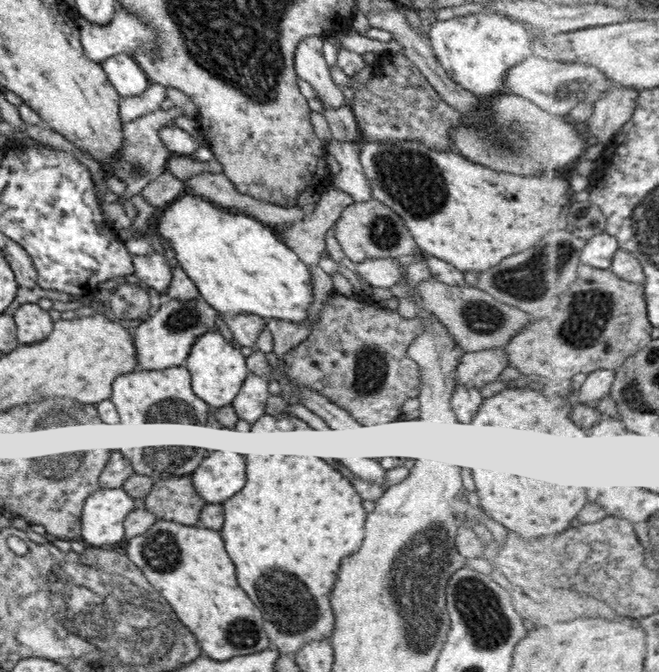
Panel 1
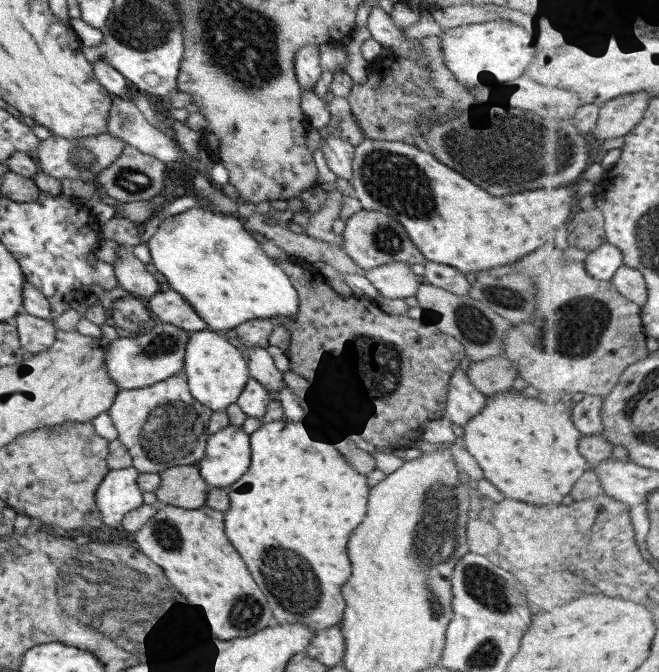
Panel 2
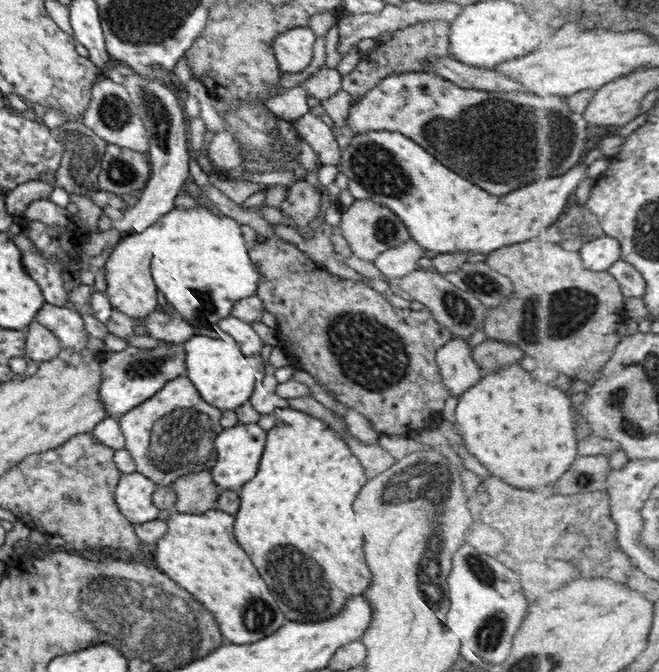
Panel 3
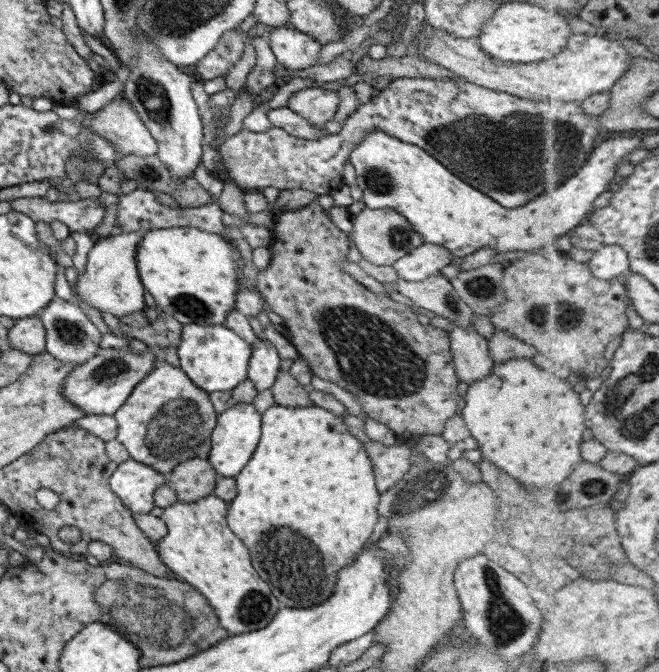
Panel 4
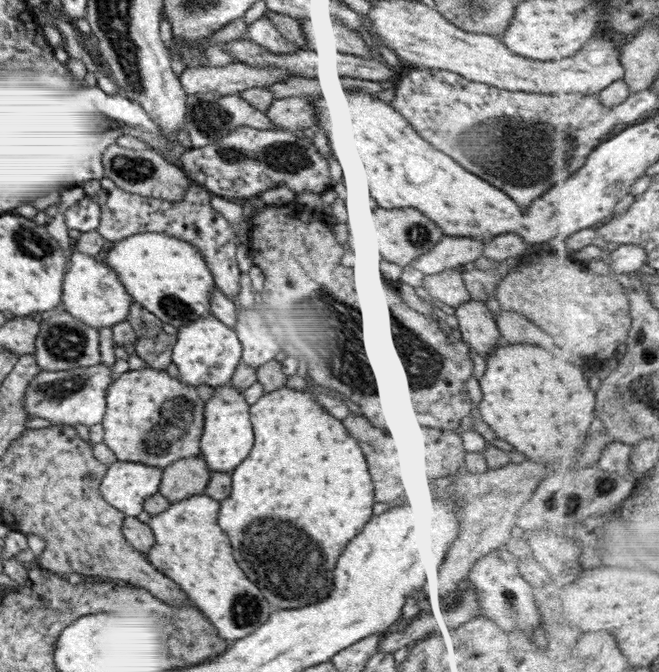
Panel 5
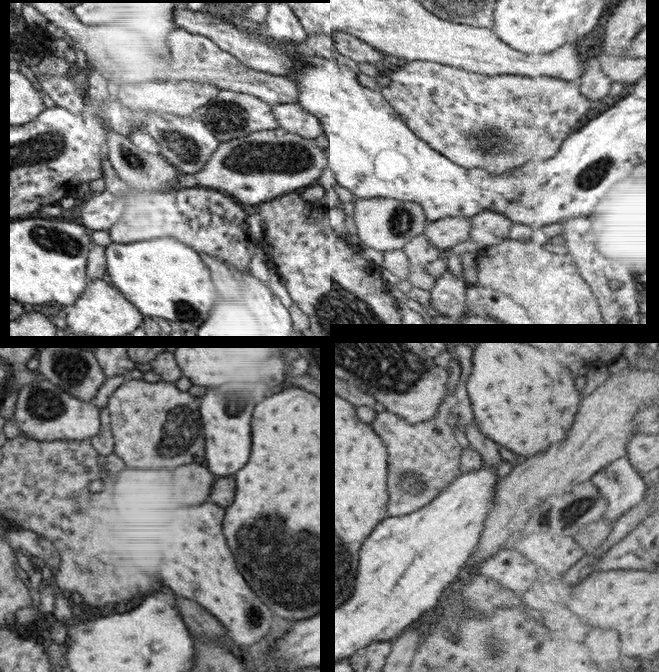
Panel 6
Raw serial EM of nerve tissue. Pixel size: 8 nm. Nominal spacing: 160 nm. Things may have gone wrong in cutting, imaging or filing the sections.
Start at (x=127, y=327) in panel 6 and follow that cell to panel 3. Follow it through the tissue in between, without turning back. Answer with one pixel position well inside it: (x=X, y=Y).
(x=129, y=287)

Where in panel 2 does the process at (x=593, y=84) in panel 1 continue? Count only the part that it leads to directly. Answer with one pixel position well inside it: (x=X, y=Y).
(x=555, y=102)

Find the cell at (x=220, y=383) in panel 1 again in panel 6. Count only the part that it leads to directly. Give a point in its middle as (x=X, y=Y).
(x=209, y=353)

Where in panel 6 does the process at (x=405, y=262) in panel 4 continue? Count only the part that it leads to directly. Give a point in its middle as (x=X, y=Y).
(x=448, y=233)

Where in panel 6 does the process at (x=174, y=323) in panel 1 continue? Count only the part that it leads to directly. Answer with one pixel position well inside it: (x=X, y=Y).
(x=43, y=413)

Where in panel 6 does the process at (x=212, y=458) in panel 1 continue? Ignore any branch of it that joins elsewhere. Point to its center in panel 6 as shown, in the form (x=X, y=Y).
(x=226, y=411)

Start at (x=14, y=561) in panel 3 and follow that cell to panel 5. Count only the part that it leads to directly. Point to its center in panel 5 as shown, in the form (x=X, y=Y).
(x=20, y=626)

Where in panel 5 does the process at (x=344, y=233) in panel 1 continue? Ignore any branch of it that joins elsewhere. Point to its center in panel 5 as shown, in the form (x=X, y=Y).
(x=397, y=235)

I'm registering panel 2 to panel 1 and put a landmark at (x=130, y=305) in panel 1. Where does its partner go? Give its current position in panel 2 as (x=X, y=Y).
(x=130, y=316)

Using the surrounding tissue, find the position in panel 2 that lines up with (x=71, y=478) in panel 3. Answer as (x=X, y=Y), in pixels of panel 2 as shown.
(x=63, y=470)

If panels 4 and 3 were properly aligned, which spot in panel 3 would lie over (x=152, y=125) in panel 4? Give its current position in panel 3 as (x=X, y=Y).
(x=144, y=117)

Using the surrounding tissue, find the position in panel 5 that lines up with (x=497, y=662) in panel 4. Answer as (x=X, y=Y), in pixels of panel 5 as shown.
(x=500, y=661)

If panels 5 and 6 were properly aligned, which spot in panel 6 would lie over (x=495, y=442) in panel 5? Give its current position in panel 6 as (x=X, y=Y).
(x=487, y=452)

